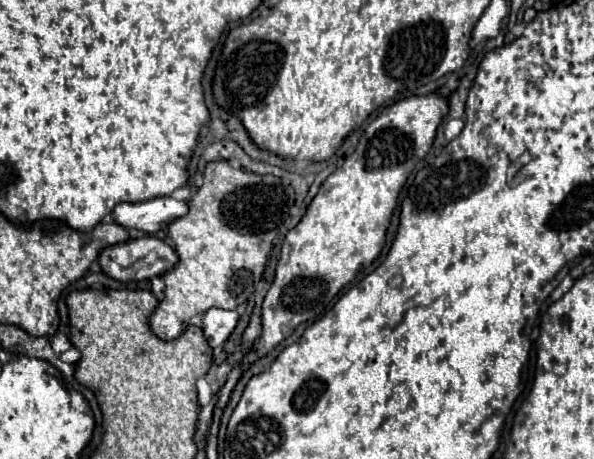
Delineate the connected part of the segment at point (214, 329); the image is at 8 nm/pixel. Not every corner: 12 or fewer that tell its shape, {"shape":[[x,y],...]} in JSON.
{"shape":[[208,310],[202,326],[212,348],[224,346],[240,314]]}

